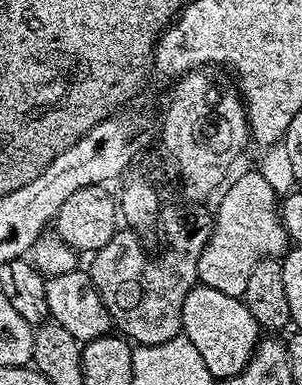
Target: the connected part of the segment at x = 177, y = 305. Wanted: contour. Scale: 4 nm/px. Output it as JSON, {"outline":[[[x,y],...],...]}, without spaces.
{"outline":[[[191,203],[183,209],[166,210],[165,221],[171,224],[171,249],[160,257],[150,257],[143,250],[140,234],[130,228],[120,228],[105,247],[95,250],[90,258],[89,276],[109,311],[111,324],[122,336],[135,345],[169,343],[180,336],[183,327],[185,295],[195,288],[199,280],[201,251],[211,238],[212,214],[208,206]]]}

